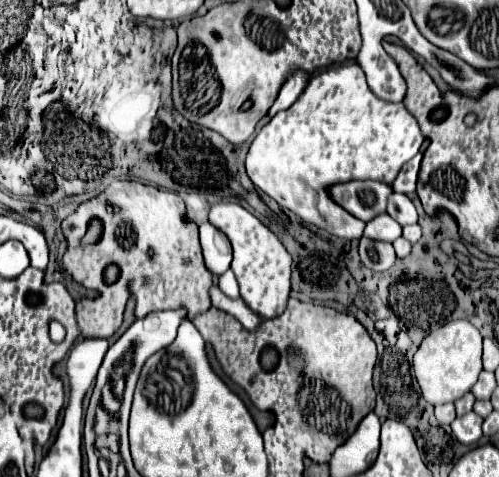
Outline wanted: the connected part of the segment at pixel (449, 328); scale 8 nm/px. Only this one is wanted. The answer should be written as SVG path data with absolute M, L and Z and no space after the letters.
M449 321L429 331L413 355L413 369L427 403L441 405L463 397L467 391L471 391L483 369L479 329L475 329L475 325L469 321Z

